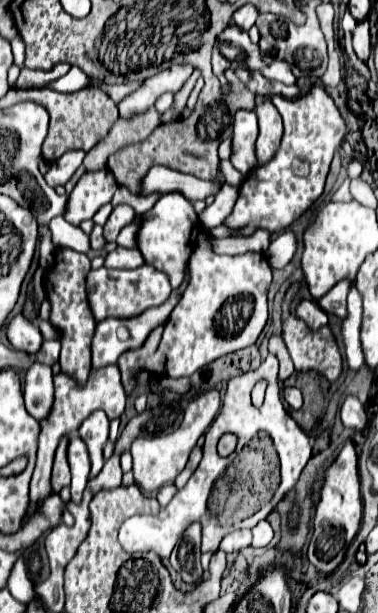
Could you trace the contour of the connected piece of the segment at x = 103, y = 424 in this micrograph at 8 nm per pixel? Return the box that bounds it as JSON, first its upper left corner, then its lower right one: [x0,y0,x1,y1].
[79,411,109,475]

